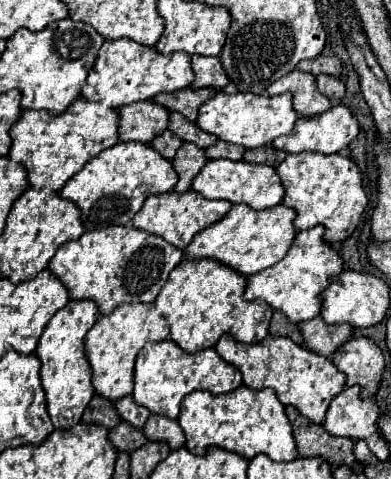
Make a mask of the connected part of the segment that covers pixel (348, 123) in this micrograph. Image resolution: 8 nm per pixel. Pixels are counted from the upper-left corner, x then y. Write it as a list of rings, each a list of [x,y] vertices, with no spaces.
[[[337,104],[333,108],[329,108],[327,112],[323,112],[321,116],[313,116],[313,118],[299,118],[291,130],[289,136],[283,138],[275,138],[275,142],[271,142],[273,148],[277,150],[285,150],[289,154],[297,154],[297,152],[321,152],[321,154],[335,154],[343,148],[349,146],[349,142],[359,134],[359,124],[357,120],[351,116],[351,110],[343,104]]]

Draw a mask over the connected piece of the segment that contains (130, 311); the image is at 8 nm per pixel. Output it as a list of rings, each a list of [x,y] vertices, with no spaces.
[[[123,304],[117,306],[113,314],[101,316],[85,336],[85,354],[89,366],[93,368],[91,384],[95,388],[95,394],[103,394],[103,398],[111,398],[111,402],[129,396],[137,352],[147,342],[161,342],[167,340],[167,336],[167,320],[155,312],[153,304]]]

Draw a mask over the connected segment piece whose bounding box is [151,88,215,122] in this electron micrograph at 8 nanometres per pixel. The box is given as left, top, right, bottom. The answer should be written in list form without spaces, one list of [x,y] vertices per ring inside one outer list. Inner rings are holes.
[[[183,88],[177,92],[169,92],[169,94],[157,94],[151,100],[161,104],[163,108],[167,108],[169,112],[179,112],[183,114],[187,120],[195,120],[197,118],[197,110],[199,106],[209,100],[215,94],[213,88]]]

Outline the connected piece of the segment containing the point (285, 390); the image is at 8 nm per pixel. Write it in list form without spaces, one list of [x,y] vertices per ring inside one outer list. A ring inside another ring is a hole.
[[[223,336],[215,344],[215,350],[227,364],[241,370],[243,384],[247,388],[275,390],[275,394],[283,406],[297,408],[313,424],[323,422],[329,402],[333,400],[333,396],[337,396],[345,388],[345,374],[339,372],[329,358],[319,356],[319,354],[295,344],[291,338],[267,336],[259,344],[243,344],[243,342],[239,344],[233,338]]]

